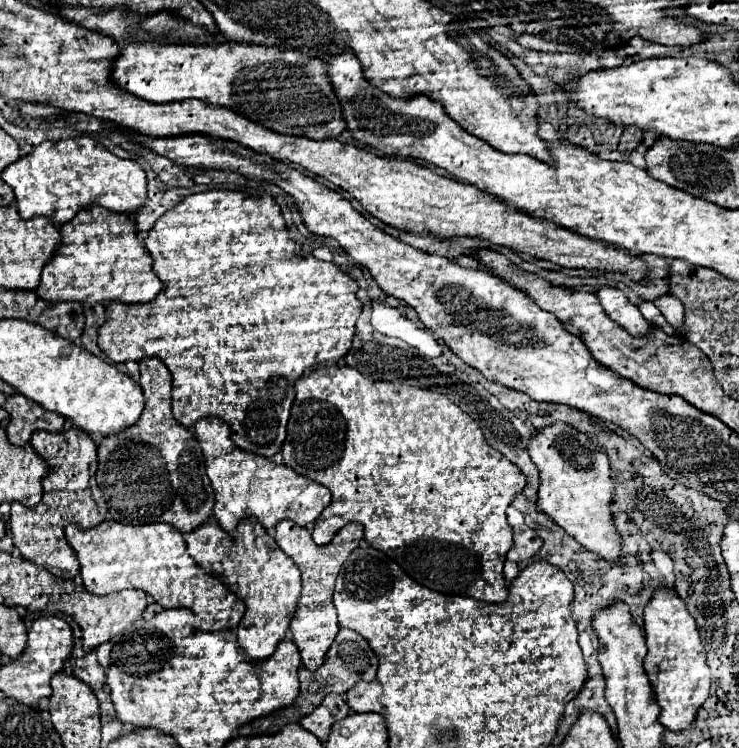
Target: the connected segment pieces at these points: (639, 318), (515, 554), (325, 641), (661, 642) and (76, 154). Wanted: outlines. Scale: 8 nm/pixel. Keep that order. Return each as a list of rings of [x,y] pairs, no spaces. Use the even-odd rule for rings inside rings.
[[[600,286],[596,290],[596,296],[604,308],[604,312],[618,322],[622,328],[626,328],[632,336],[644,336],[644,332],[650,328],[646,318],[640,314],[640,310],[624,296],[622,290],[612,286]]]
[[[522,524],[522,526],[514,528],[514,546],[506,554],[506,558],[512,562],[524,562],[524,560],[536,556],[540,546],[542,546],[542,540],[538,540],[538,534],[534,534],[534,530],[530,530],[526,524]]]
[[[282,520],[274,528],[274,538],[278,546],[284,550],[286,556],[294,560],[298,570],[302,572],[302,596],[298,600],[296,614],[290,624],[290,632],[294,636],[294,644],[300,650],[302,656],[302,666],[310,672],[318,670],[324,662],[324,656],[334,642],[340,626],[336,618],[336,610],[332,604],[332,592],[334,592],[334,580],[338,576],[338,570],[342,568],[342,562],[352,554],[352,550],[358,548],[360,540],[364,536],[364,528],[360,524],[346,524],[330,544],[318,546],[314,544],[310,532],[302,526],[294,526],[290,520]]]
[[[658,590],[654,594],[644,610],[644,638],[648,646],[644,670],[656,692],[656,702],[662,708],[660,722],[672,732],[682,732],[692,726],[696,712],[708,698],[710,668],[696,622],[676,592]]]
[[[90,136],[56,142],[46,140],[36,146],[32,154],[10,164],[2,172],[2,180],[14,190],[22,218],[30,220],[34,216],[46,216],[54,224],[70,222],[80,210],[92,204],[110,212],[136,214],[136,210],[144,206],[148,194],[142,166],[134,160],[122,160],[110,154]]]

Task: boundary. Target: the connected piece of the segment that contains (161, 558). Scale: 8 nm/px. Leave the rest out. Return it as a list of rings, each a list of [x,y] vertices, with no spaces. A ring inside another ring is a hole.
[[[104,520],[102,524],[98,524],[92,530],[80,530],[72,524],[72,526],[66,526],[64,532],[66,532],[66,538],[68,538],[72,550],[78,556],[80,576],[84,580],[84,588],[90,594],[104,596],[104,594],[112,594],[112,592],[118,592],[118,590],[124,590],[124,588],[144,590],[162,608],[188,608],[188,610],[192,610],[198,618],[198,620],[194,620],[194,628],[202,630],[202,632],[218,632],[218,630],[226,630],[226,628],[236,628],[245,614],[245,606],[242,600],[236,598],[232,592],[228,592],[222,582],[218,584],[218,578],[204,572],[192,560],[192,556],[186,550],[184,536],[174,526],[166,526],[166,524],[128,526],[128,524],[114,522],[114,520],[112,522]]]

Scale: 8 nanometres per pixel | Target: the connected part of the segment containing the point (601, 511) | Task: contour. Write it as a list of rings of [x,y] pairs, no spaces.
[[[556,422],[538,430],[538,436],[530,440],[530,458],[540,470],[538,508],[592,554],[598,554],[608,562],[624,562],[622,536],[618,534],[610,512],[614,482],[610,478],[608,456],[598,452],[586,434],[564,422]]]

